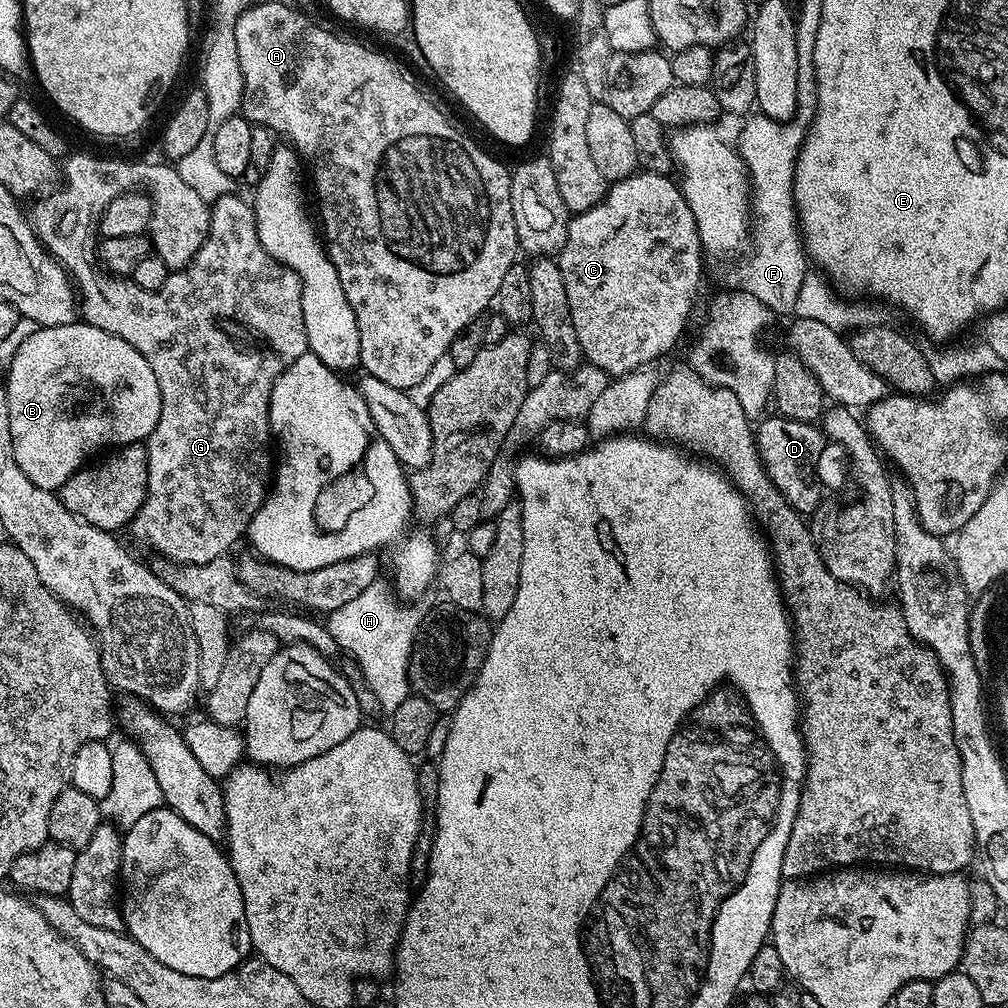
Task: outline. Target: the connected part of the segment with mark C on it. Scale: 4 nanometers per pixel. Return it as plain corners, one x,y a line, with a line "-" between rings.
637,170
631,176
615,181
605,191
599,204
585,212
575,213
569,219
566,246
562,246
562,250
558,253
558,263
562,270
562,278
566,282
566,298
570,298
570,318
574,318
574,330
578,334
583,359
607,372
609,377
615,378
651,365
659,356
670,351
679,342
680,335
688,324
688,315
692,312
692,299
700,288
700,275
704,272
703,259
705,260
705,257
702,255
694,214
690,214
690,206
680,190
679,183
671,175
663,172

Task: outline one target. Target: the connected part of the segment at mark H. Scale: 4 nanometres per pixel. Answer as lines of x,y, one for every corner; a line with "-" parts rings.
371,584
358,594
358,598
346,602
346,606
338,606
338,610
327,613
326,626
337,649
341,653
348,652
344,654
356,660
365,674
366,685
374,690
382,712
391,714
410,695
408,663
416,641
418,616
408,608
399,608
393,593
389,589
388,593
382,584

